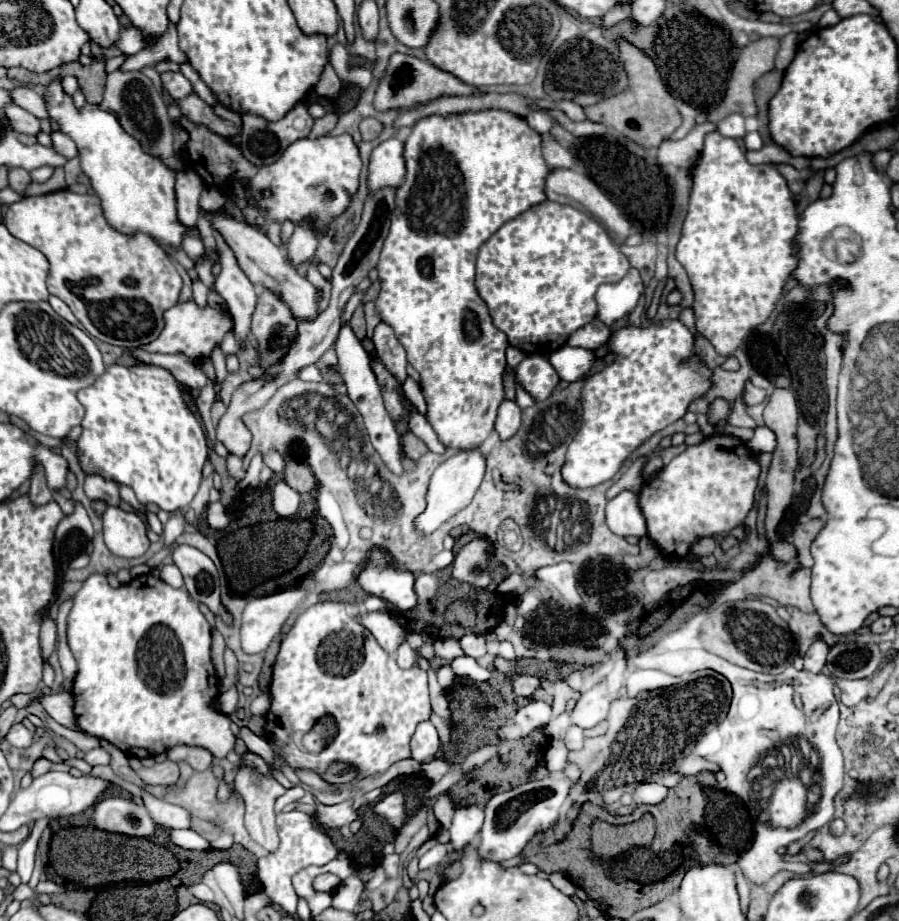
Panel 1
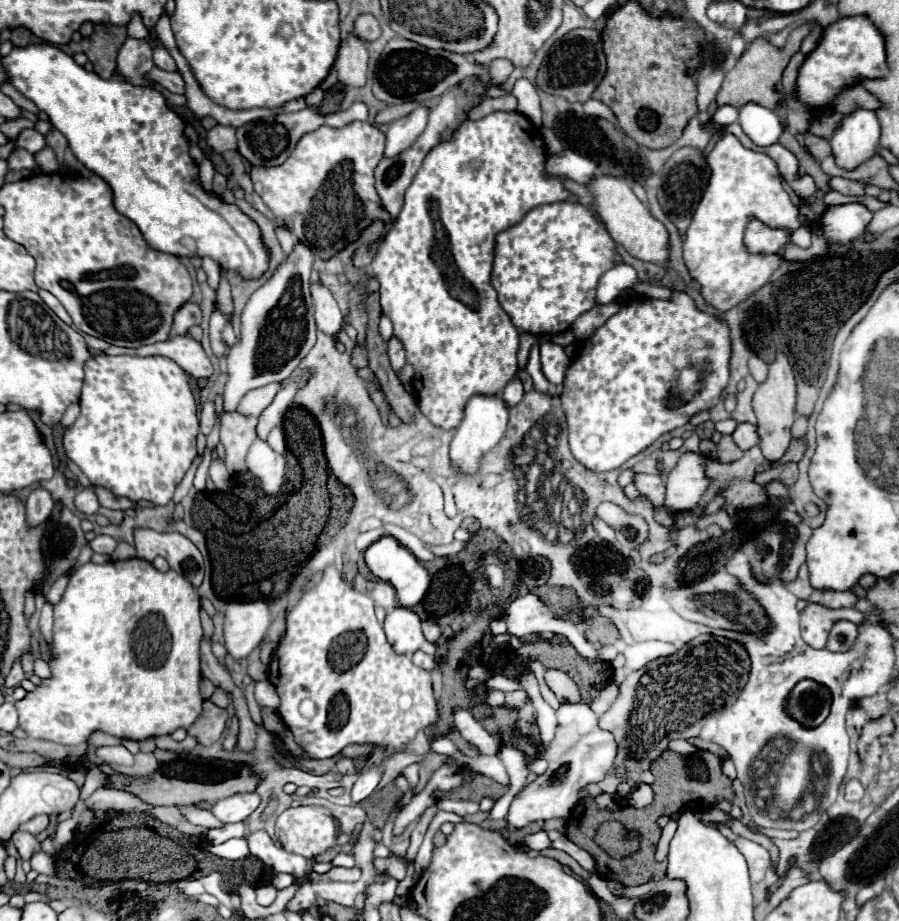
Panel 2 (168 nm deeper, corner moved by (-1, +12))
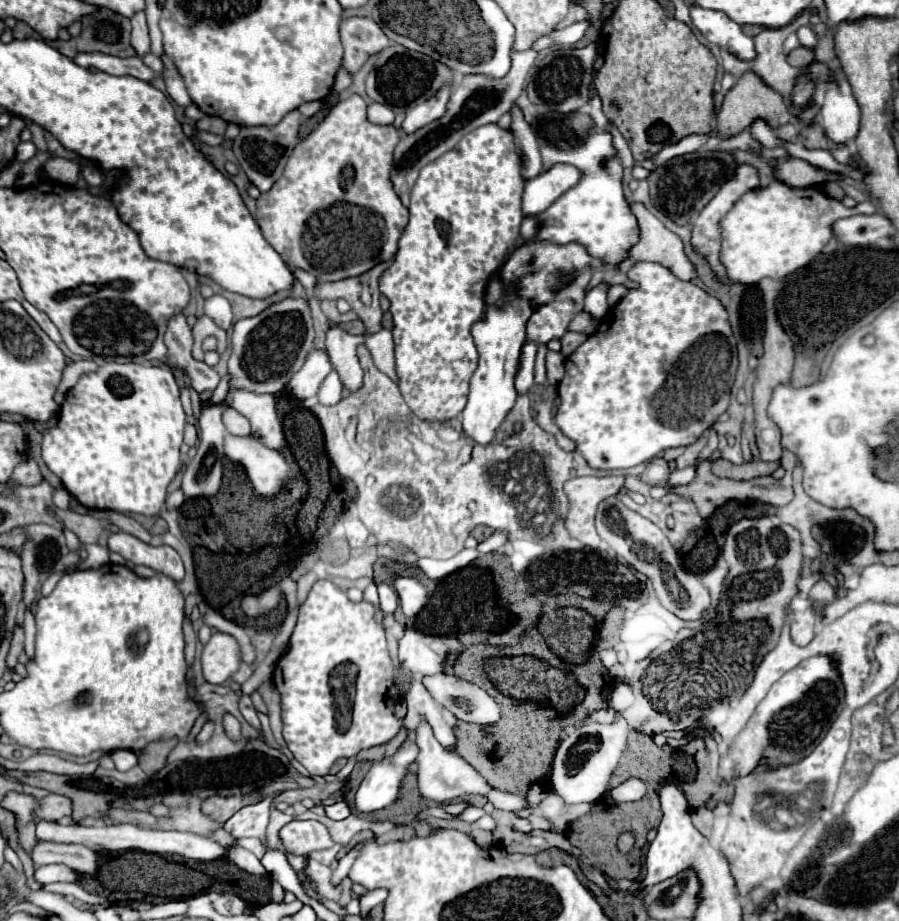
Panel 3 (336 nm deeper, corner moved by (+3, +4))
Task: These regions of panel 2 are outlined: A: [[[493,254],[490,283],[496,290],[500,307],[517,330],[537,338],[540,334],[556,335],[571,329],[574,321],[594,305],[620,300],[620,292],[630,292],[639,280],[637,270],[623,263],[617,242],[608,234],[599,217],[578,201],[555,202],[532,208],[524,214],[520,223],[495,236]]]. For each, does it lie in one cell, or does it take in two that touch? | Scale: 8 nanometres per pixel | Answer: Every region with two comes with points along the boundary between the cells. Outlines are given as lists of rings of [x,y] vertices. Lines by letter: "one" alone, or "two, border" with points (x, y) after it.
A: two, border (623, 263), (613, 265), (599, 278), (594, 294), (594, 300), (597, 303)

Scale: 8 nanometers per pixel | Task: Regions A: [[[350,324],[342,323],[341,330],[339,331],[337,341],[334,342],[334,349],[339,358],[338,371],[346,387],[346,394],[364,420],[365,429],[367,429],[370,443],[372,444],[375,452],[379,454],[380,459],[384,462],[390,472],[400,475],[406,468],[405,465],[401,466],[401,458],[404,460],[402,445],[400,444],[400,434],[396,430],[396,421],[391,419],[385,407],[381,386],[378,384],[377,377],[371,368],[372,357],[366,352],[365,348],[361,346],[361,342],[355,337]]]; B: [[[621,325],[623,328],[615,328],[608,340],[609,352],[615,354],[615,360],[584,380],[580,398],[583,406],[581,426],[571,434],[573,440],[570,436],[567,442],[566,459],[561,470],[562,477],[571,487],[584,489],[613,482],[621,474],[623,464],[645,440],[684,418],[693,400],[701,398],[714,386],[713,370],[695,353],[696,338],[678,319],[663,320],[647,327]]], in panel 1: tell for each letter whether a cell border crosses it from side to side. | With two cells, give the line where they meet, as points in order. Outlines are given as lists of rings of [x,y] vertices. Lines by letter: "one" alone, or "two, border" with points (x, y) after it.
A: one
B: one

